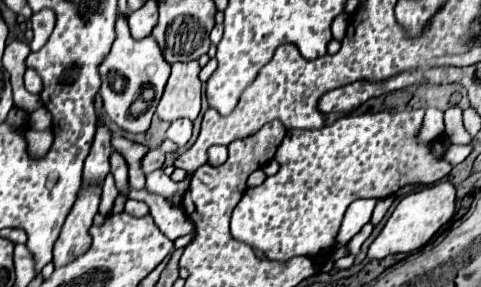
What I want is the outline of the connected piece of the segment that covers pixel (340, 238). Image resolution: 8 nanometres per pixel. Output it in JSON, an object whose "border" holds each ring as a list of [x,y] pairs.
{"border":[[[359,199],[347,207],[341,229],[337,233],[337,241],[335,241],[339,247],[345,245],[347,239],[351,239],[365,223],[371,221],[373,207],[375,207],[375,199]]]}

